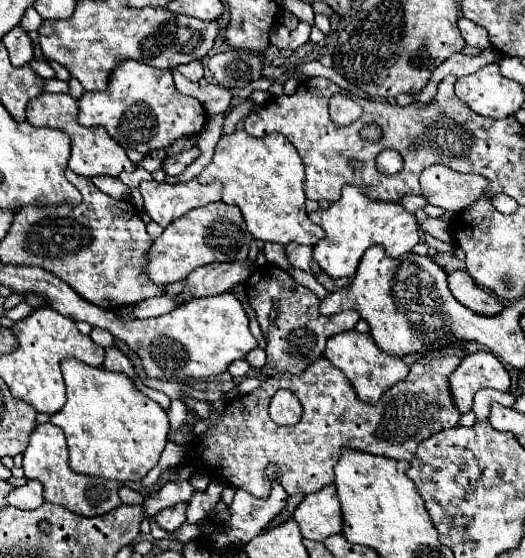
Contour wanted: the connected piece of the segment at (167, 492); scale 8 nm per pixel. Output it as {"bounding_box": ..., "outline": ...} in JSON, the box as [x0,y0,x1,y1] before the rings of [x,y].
{"bounding_box":[144,481,194,517],"outline":[[[170,481],[156,495],[152,495],[144,501],[144,515],[152,517],[160,509],[172,507],[176,503],[188,503],[192,493],[194,493],[194,489],[188,481]]]}

